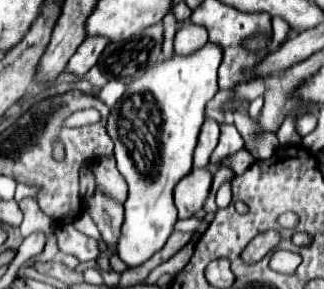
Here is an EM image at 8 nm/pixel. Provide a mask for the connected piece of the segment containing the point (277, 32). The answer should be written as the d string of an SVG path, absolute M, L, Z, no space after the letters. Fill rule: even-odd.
M272 19L272 45L282 45L286 39L288 39L288 33L290 33L290 25L282 19Z

